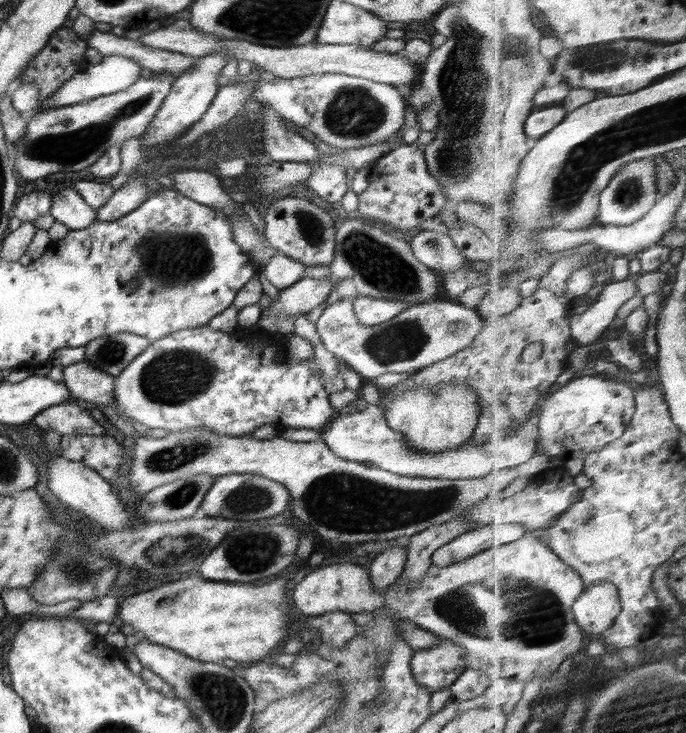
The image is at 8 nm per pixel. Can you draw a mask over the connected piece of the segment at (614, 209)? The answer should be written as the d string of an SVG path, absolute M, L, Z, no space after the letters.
M643 158L622 167L622 172L612 179L610 186L601 196L599 222L603 225L629 225L640 222L660 200L658 186L658 162L652 158Z

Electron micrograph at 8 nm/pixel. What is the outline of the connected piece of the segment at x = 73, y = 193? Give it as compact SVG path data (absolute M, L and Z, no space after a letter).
M74 187L60 189L53 196L50 213L56 221L72 230L80 230L97 222L96 209L90 207Z

